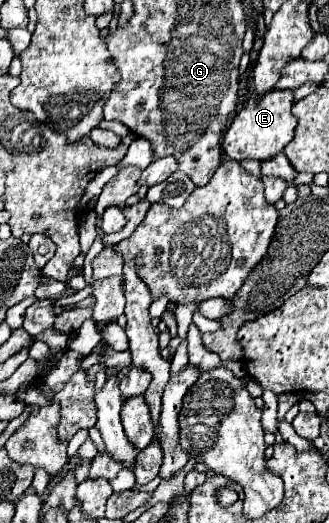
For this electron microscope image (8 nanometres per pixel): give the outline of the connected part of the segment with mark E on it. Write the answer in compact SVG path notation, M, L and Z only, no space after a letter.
M270 90L262 96L250 96L240 114L234 118L232 126L224 134L224 152L232 160L252 158L262 162L264 158L272 158L284 150L284 146L294 138L296 116L292 114L294 92L292 90Z

